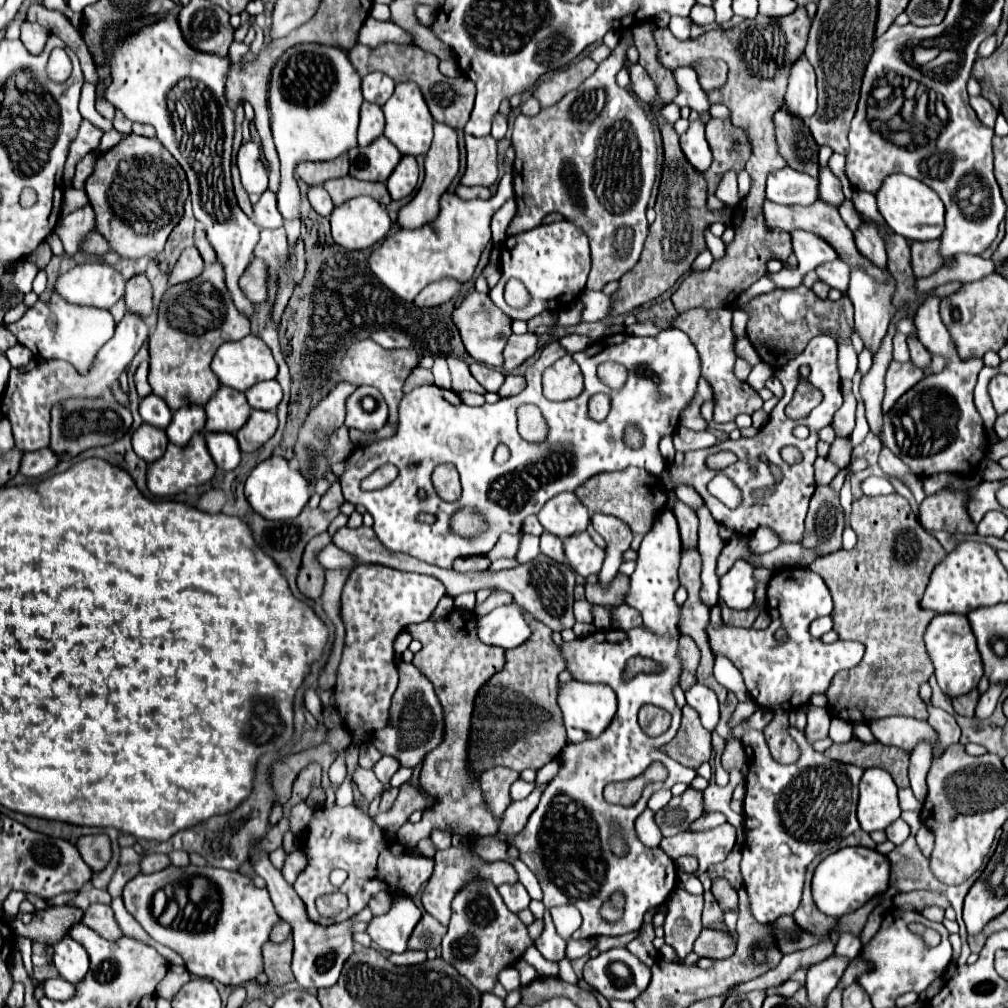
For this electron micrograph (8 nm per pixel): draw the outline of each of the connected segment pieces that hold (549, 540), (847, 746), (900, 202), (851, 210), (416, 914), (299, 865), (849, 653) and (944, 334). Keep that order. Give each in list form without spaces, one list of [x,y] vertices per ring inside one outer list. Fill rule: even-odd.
[[[547,531],[541,535],[541,553],[555,559],[555,561],[565,561],[563,555],[563,539],[557,535],[549,535]]]
[[[851,739],[847,743],[835,743],[831,745],[825,755],[831,755],[833,759],[855,763],[859,767],[881,767],[889,771],[897,783],[897,787],[909,785],[909,751],[901,747],[885,747],[879,741],[877,743],[863,743],[859,739]]]
[[[889,175],[881,189],[877,191],[877,205],[879,205],[879,213],[883,215],[885,223],[897,233],[903,235],[909,241],[931,241],[931,239],[939,239],[939,235],[945,229],[943,223],[943,215],[945,215],[945,207],[943,201],[939,199],[939,195],[927,187],[925,183],[909,177],[909,175]]]
[[[849,199],[841,203],[839,213],[841,213],[841,219],[843,219],[847,225],[861,225],[861,219],[859,219],[859,215],[857,215],[857,211],[855,211],[855,207],[853,207],[853,203],[851,203]]]
[[[399,897],[393,901],[391,909],[385,915],[373,917],[367,933],[371,939],[385,951],[403,953],[407,951],[407,941],[421,919],[421,911],[409,897]]]
[[[303,849],[293,851],[291,855],[287,855],[285,867],[283,867],[283,877],[287,879],[289,884],[293,885],[297,879],[297,875],[305,869],[305,865],[307,865],[307,855],[303,853]]]
[[[803,567],[777,571],[771,577],[767,589],[775,589],[769,591],[773,595],[767,597],[767,607],[771,617],[771,625],[767,629],[743,629],[725,623],[717,627],[709,623],[707,637],[709,637],[711,651],[715,655],[727,657],[741,671],[747,691],[759,707],[769,711],[777,711],[777,709],[795,711],[805,707],[813,695],[825,693],[837,671],[855,667],[863,659],[865,647],[853,641],[823,643],[822,640],[809,635],[809,623],[815,617],[829,615],[833,611],[829,589],[823,583],[823,579],[813,571],[807,571]],[[779,609],[783,609],[783,619]],[[777,629],[785,629],[787,633],[785,641],[775,639]]]
[[[937,297],[927,299],[927,303],[919,307],[915,327],[923,347],[927,347],[931,355],[945,357],[947,365],[941,373],[923,377],[895,403],[895,407],[887,415],[883,415],[883,443],[901,461],[905,461],[915,475],[973,475],[973,471],[979,469],[979,463],[983,461],[989,445],[983,421],[973,405],[973,387],[977,383],[977,373],[983,367],[983,359],[963,361],[957,355],[955,343],[939,317]]]

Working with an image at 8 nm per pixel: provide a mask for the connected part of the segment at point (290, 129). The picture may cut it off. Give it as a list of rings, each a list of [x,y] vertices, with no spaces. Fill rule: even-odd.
[[[301,43],[289,47],[273,65],[269,79],[269,111],[271,111],[271,131],[275,147],[281,159],[281,189],[277,193],[277,207],[283,219],[299,217],[299,191],[295,183],[295,167],[301,161],[331,161],[341,153],[347,153],[357,145],[357,125],[359,109],[363,103],[361,77],[347,59],[347,53],[339,47]]]

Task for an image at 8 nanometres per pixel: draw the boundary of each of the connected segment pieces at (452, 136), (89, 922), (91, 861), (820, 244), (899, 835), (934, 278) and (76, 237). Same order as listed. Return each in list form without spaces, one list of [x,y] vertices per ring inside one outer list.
[[[435,123],[435,137],[433,137],[433,145],[429,149],[429,153],[425,155],[425,181],[421,185],[421,189],[417,191],[417,195],[399,209],[397,213],[397,225],[401,229],[419,229],[425,223],[431,223],[437,219],[439,215],[439,199],[441,195],[447,191],[447,187],[451,185],[451,181],[455,179],[459,171],[459,149],[457,149],[457,133],[455,129],[447,127],[445,123]]]
[[[93,903],[93,905],[85,911],[81,923],[87,925],[87,927],[91,927],[93,931],[97,931],[101,937],[105,937],[105,939],[109,939],[109,941],[115,941],[115,939],[119,939],[123,933],[121,933],[121,929],[117,927],[117,923],[111,919],[111,915],[113,915],[113,911],[111,911],[109,905]]]
[[[83,835],[77,841],[77,849],[83,857],[83,861],[95,871],[103,871],[107,867],[107,863],[111,861],[111,841],[107,835]]]
[[[797,229],[797,231],[791,231],[791,241],[793,241],[793,251],[799,259],[797,271],[801,275],[819,267],[819,263],[827,263],[837,257],[835,249],[825,239],[819,239],[819,235],[815,233]]]
[[[897,819],[895,823],[891,823],[891,827],[885,829],[885,833],[887,833],[889,841],[893,841],[895,845],[901,845],[909,837],[911,831],[909,831],[909,825],[903,819]]]
[[[961,253],[951,261],[951,265],[941,267],[937,273],[933,273],[929,277],[917,279],[917,283],[919,283],[919,291],[929,291],[931,287],[943,285],[947,281],[961,281],[961,283],[975,281],[975,279],[981,279],[981,277],[993,273],[993,271],[995,271],[995,263],[991,259]]]
[[[89,203],[59,219],[59,223],[55,227],[55,233],[63,241],[63,247],[65,247],[67,255],[77,255],[79,253],[79,243],[95,227],[93,221],[95,221],[93,219],[93,209],[89,207]]]

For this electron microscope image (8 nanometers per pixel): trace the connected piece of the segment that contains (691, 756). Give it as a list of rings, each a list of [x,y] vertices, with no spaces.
[[[683,707],[681,727],[675,739],[663,747],[663,753],[695,771],[711,759],[711,733],[701,725],[693,707]]]

